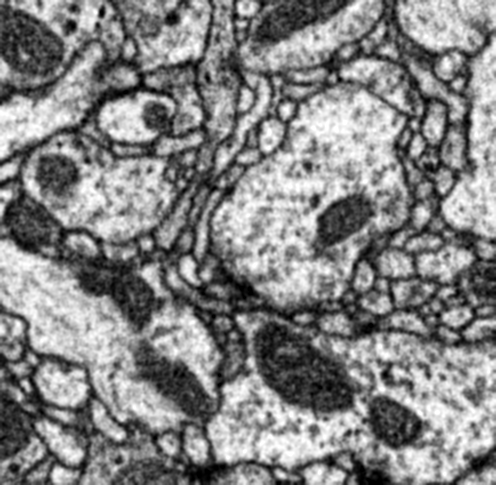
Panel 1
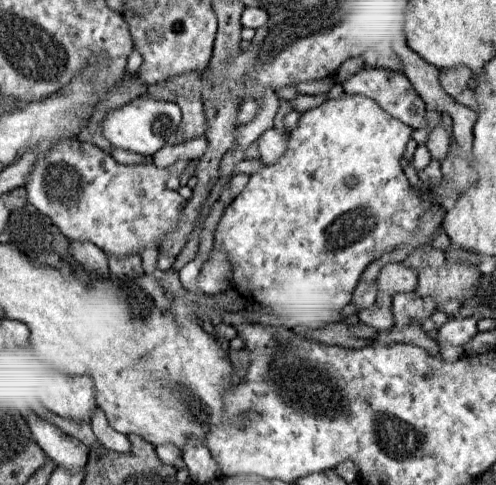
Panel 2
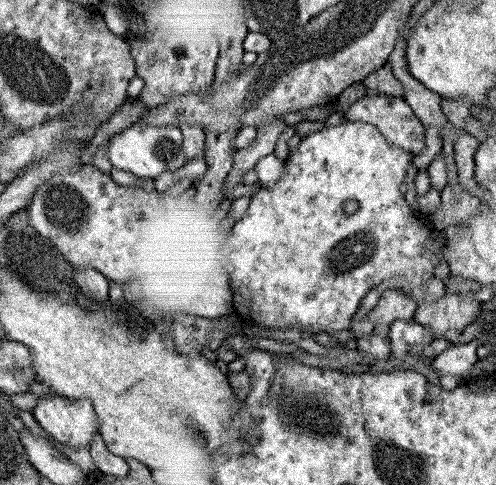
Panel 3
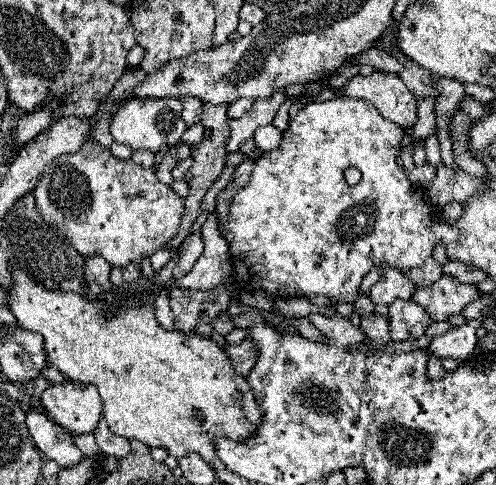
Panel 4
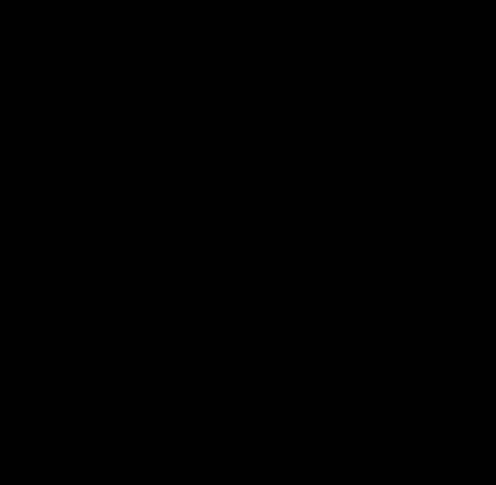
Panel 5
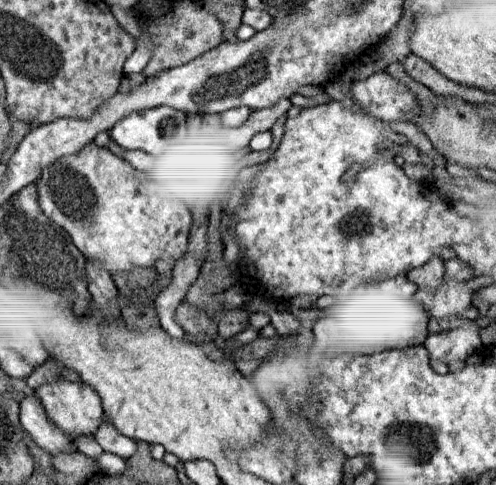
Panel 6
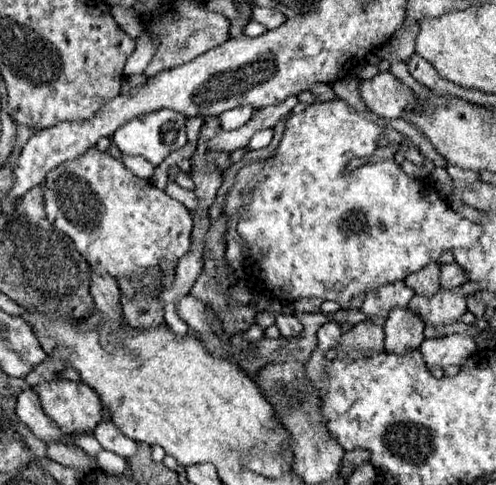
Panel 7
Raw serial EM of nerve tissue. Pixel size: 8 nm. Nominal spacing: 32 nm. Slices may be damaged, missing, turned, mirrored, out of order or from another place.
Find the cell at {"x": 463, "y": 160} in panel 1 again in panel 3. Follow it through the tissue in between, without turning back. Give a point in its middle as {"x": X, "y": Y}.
{"x": 458, "y": 205}

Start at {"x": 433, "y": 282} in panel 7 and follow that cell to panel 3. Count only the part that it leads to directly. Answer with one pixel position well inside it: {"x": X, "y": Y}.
{"x": 434, "y": 288}

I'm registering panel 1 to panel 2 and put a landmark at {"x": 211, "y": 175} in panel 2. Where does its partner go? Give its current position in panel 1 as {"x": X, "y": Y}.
{"x": 207, "y": 166}

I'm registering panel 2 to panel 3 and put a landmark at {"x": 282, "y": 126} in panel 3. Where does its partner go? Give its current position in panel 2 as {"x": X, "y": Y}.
{"x": 281, "y": 101}

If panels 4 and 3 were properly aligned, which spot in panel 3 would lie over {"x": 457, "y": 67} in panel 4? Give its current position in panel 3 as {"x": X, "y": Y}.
{"x": 465, "y": 91}

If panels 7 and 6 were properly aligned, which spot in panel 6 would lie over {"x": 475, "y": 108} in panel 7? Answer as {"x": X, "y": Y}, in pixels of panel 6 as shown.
{"x": 475, "y": 107}

